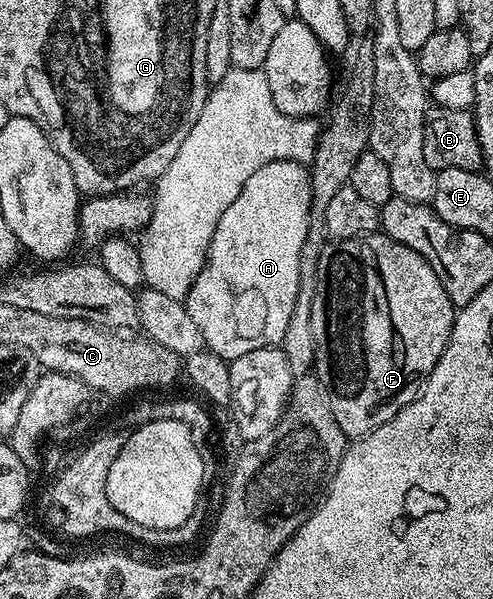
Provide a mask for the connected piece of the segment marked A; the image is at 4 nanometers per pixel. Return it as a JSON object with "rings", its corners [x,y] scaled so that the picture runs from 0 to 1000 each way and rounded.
{"rings":[[[554,270],[535,274],[535,280],[519,280],[511,294],[503,294],[499,316],[487,321],[479,334],[454,354],[450,371],[438,377],[434,397],[426,404],[426,419],[418,424],[418,437],[410,442],[410,451],[402,456],[402,466],[389,474],[385,489],[377,492],[377,519],[381,528],[389,528],[398,548],[406,548],[406,561],[414,561],[418,569],[416,583],[434,586],[436,591],[460,601],[473,601],[495,594],[499,584],[535,581],[562,573],[580,546],[580,531],[592,528],[592,508],[596,506],[596,489],[609,474],[609,414],[613,412],[615,387],[629,377],[629,285],[611,270]]]}

